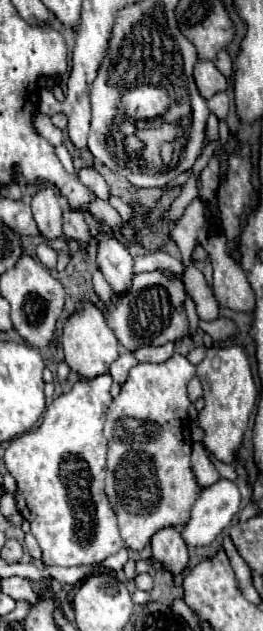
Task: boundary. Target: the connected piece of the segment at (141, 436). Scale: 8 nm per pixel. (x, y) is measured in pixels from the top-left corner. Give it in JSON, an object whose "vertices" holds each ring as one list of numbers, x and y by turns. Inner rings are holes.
{"vertices":[[174,354,170,360,166,360,166,364,138,364,130,370,126,382,122,384,122,390,118,394,118,398,112,400,108,412,106,412,106,424,104,424,104,436,108,440,108,472,106,472,106,494,108,494,108,500,118,516,118,526,120,526,120,536,122,540,126,542,126,546,130,550,142,550,152,534,164,526,184,526,188,520,190,520,190,510,194,506,194,502,200,498,202,494,202,486,196,482,196,476,192,472,192,466,190,466,190,454,192,454,192,438,190,438,190,422,188,422,188,406,190,406,190,400,186,396,186,384,194,378,196,374,196,368,182,356,182,354]]}

